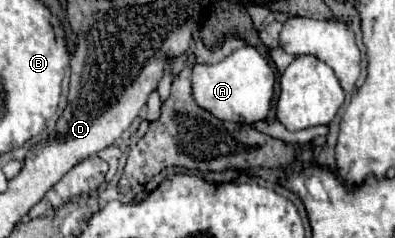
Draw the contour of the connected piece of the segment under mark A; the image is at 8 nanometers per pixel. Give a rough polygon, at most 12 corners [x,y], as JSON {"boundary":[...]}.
{"boundary":[[249,45],[195,65],[197,105],[223,121],[267,119],[275,73]]}

